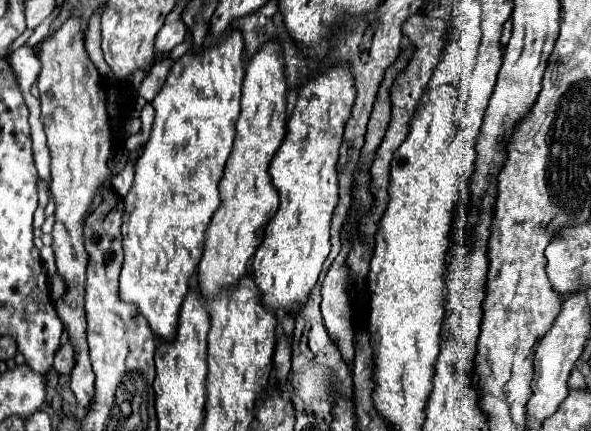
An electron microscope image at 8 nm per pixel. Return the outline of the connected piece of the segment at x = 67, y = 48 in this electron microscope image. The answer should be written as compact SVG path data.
M79 18L67 20L47 42L41 46L39 60L43 64L39 74L41 92L41 122L47 134L47 146L51 152L51 196L55 202L55 226L53 226L53 252L57 274L65 280L65 294L55 300L55 310L69 332L69 344L75 350L75 366L71 372L71 390L77 396L81 408L89 406L93 396L93 370L85 340L85 268L89 254L85 254L83 226L91 202L103 182L111 176L107 166L111 154L111 128L105 108L105 92L101 86L101 76L93 62L89 60L83 44L83 32L79 28Z

